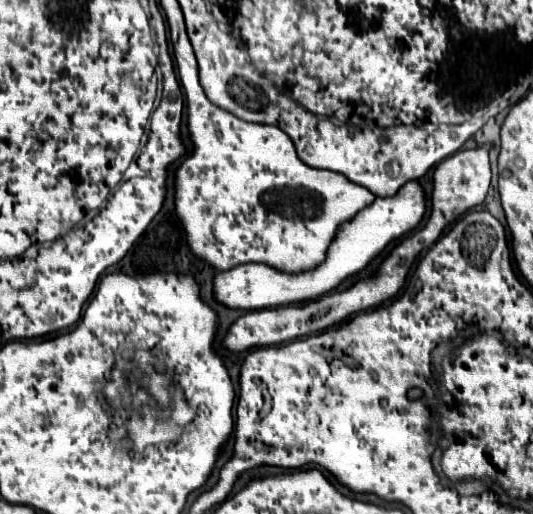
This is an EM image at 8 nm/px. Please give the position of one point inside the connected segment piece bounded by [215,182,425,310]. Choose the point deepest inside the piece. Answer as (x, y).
(250, 286)

